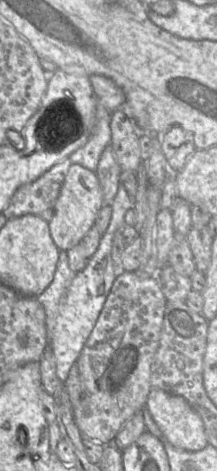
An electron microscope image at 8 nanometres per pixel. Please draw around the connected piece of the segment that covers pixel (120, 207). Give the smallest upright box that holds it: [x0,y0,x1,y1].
[36,182,133,383]

